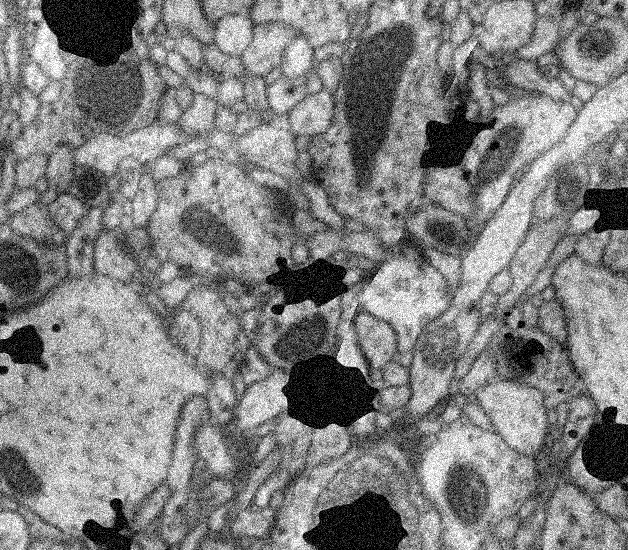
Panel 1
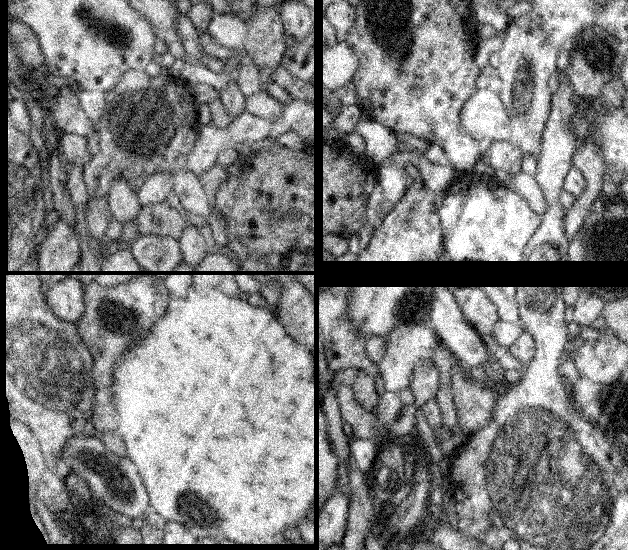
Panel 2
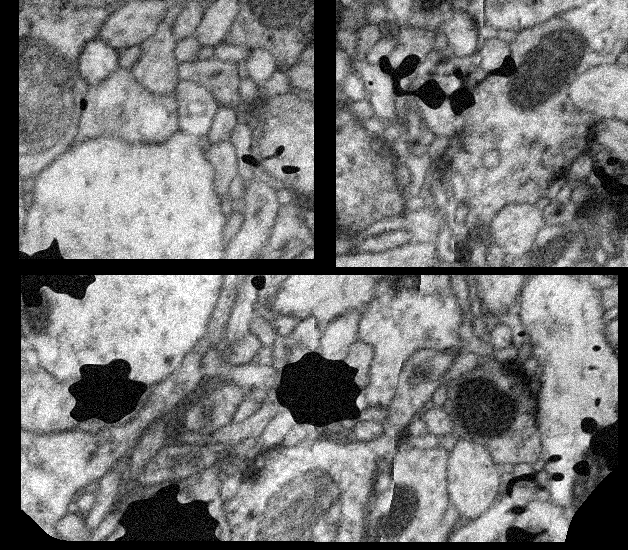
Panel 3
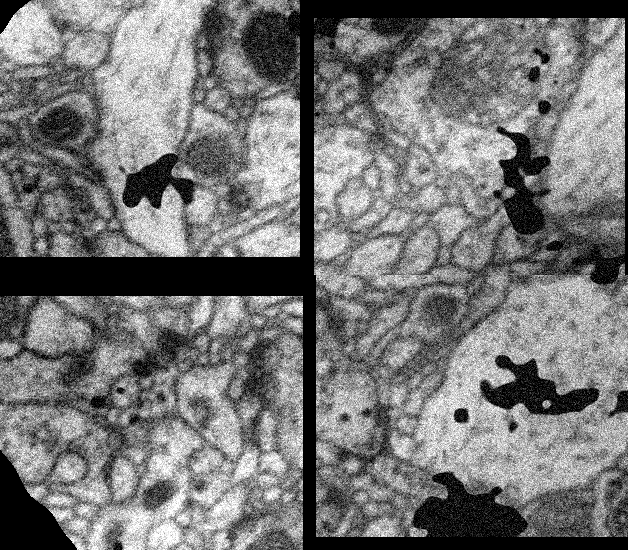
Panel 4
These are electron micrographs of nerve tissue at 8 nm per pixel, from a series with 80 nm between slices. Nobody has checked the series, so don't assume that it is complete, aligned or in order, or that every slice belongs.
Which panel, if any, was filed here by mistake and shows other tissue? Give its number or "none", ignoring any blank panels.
none

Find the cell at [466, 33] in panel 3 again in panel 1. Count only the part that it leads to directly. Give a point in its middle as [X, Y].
[297, 62]

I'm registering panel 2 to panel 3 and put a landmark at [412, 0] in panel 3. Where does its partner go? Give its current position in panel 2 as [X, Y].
[227, 24]

